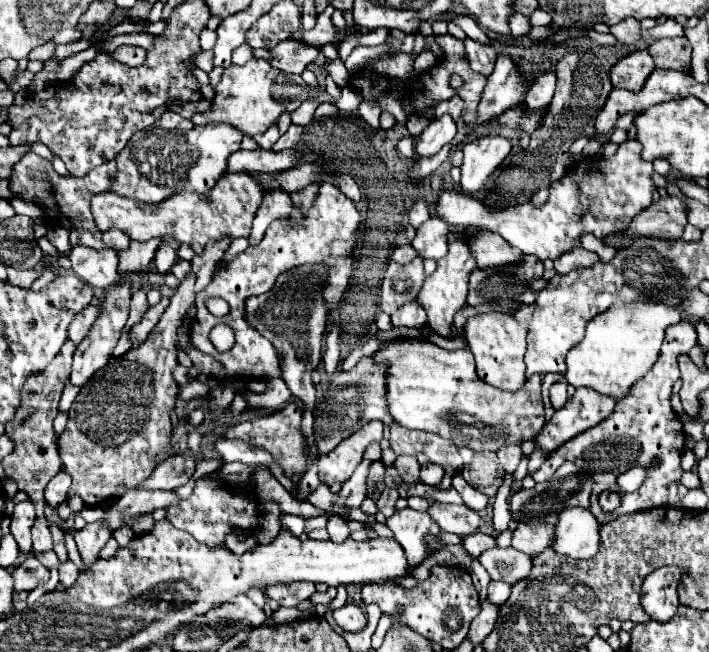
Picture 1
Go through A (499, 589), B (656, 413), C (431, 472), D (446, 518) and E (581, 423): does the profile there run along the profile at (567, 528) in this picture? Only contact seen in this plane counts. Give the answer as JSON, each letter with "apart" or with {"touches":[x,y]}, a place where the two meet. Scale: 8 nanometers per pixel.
{"A":"apart","B":{"touches":[594,517]},"C":"apart","D":"apart","E":"apart"}

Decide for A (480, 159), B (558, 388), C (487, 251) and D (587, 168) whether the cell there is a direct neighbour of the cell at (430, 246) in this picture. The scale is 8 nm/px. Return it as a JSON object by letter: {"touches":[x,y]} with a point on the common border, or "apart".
{"A":"apart","B":"apart","C":"apart","D":{"touches":[442,219]}}

